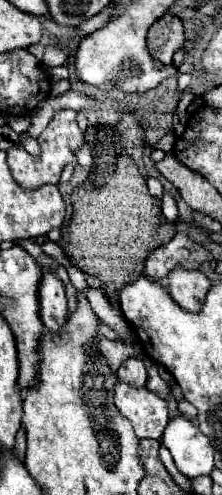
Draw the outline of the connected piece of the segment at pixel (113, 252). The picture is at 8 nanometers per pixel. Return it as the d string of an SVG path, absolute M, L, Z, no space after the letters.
M112 126L86 128L94 166L86 182L72 194L74 214L70 224L62 226L62 240L58 244L72 256L72 266L104 282L106 296L112 306L120 310L120 288L134 282L144 272L146 256L174 236L176 224L170 224L164 218L160 202L148 192L146 176L138 170L132 156L126 154L122 140L116 140L116 136L118 132Z

